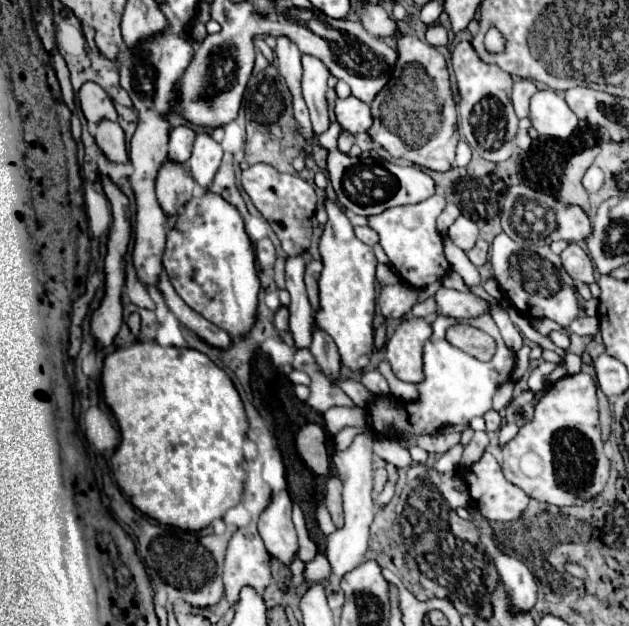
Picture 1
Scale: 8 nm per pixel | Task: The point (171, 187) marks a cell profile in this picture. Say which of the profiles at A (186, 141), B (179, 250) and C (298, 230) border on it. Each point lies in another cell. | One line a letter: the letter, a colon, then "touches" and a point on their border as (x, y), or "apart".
A: touches (176, 162)
B: touches (183, 207)
C: apart

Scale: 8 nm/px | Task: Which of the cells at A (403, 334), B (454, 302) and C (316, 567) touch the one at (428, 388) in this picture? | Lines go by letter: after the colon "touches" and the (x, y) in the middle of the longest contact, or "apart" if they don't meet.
A: touches (422, 354)
B: touches (447, 316)
C: apart

